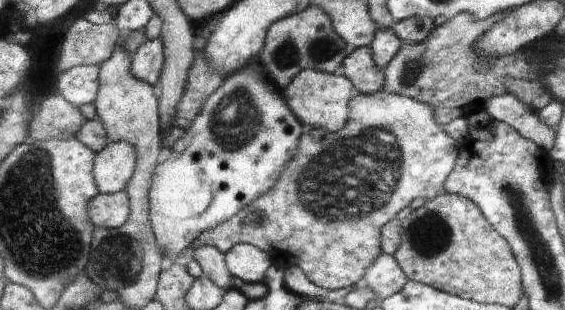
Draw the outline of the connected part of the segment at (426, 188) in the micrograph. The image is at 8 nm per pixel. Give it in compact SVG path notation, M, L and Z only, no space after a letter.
M383 89L373 94L358 94L350 102L350 119L345 127L342 127L339 131L333 131L333 133L315 127L306 128L302 133L301 141L298 143L298 149L295 150L294 157L282 170L281 177L277 179L274 186L269 191L265 191L263 195L259 195L259 198L255 199L248 206L242 207L233 218L229 218L226 222L219 223L218 226L211 227L210 230L205 231L198 241L194 243L193 247L197 245L212 245L225 254L237 243L247 243L268 253L273 263L281 263L286 267L287 265L297 265L311 283L314 283L317 287L327 289L327 291L335 291L351 285L360 285L370 271L370 267L382 255L382 226L385 226L387 222L393 219L401 209L405 209L413 199L419 199L419 197L421 199L431 199L431 197L435 197L439 193L444 193L443 183L453 173L453 169L457 165L455 161L458 161L457 141L451 139L443 131L443 124L438 123L436 109L431 104Z

